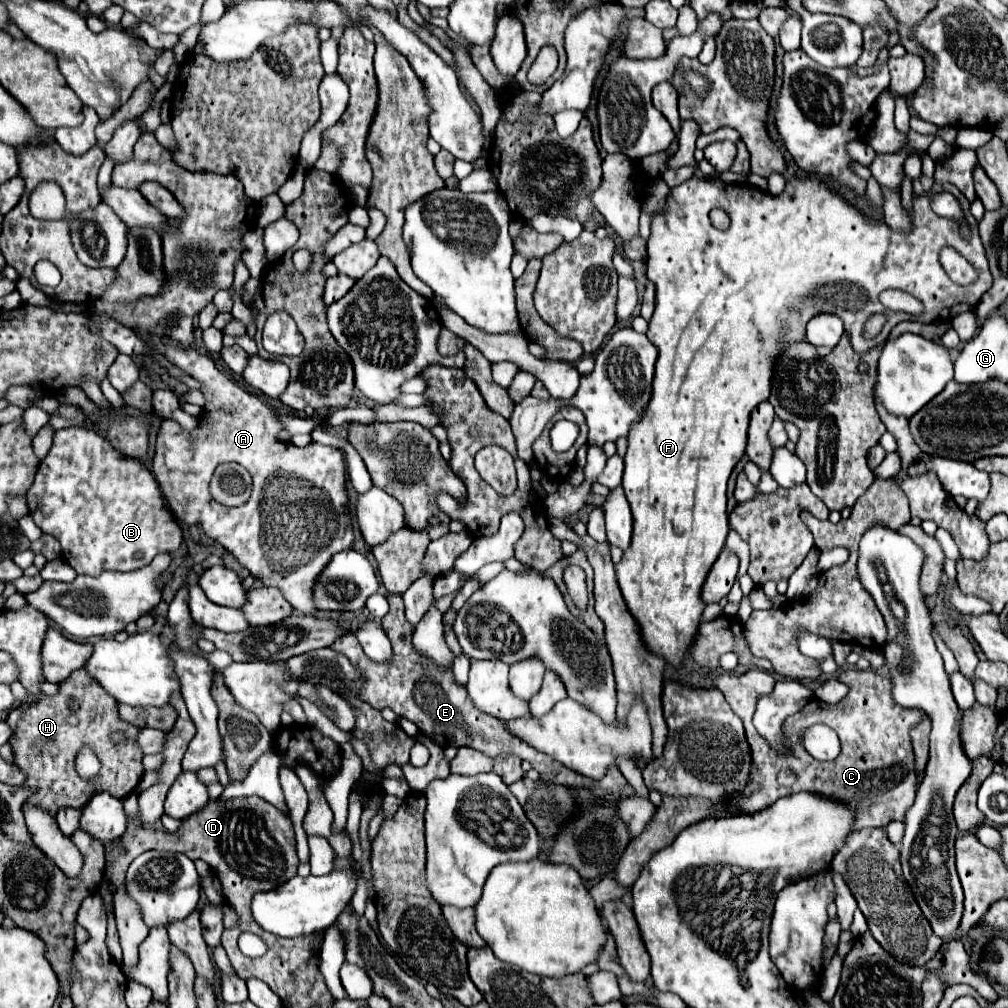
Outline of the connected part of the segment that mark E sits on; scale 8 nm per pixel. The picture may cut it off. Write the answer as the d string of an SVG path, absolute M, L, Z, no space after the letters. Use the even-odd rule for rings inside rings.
M388 595L388 603L390 603L390 611L382 617L382 627L384 627L386 635L390 637L392 651L394 651L388 663L372 663L352 633L347 633L342 639L336 639L332 645L334 651L344 653L350 662L364 673L366 683L362 689L362 699L368 701L370 705L374 705L374 709L382 711L382 709L390 707L398 717L412 721L420 729L422 735L426 735L440 747L450 747L450 745L474 747L488 757L510 753L510 755L516 755L516 757L528 761L546 781L556 781L562 785L570 785L574 789L588 789L596 797L606 797L606 795L612 795L618 799L620 797L636 797L634 787L624 779L624 775L618 771L618 767L610 767L602 779L594 781L590 777L584 777L584 775L564 767L562 763L554 761L546 753L534 749L530 743L512 735L500 719L480 713L468 699L466 689L462 685L458 685L458 681L454 679L452 667L438 669L438 665L434 665L434 661L426 661L426 657L418 657L418 653L414 653L414 645L412 645L414 625L410 625L410 621L406 621L406 617L404 617L402 597Z

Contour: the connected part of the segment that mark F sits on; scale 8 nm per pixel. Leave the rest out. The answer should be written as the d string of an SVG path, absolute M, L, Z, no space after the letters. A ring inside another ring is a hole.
M808 175L808 177L790 177L786 181L786 189L782 195L770 195L764 193L762 189L752 187L750 183L726 183L722 179L714 179L714 181L700 181L700 179L688 179L682 185L670 189L668 201L666 201L666 209L664 213L660 213L658 217L654 217L652 221L652 235L648 239L648 279L656 285L656 311L648 323L648 331L646 337L654 343L654 347L658 349L658 361L656 361L656 373L654 373L654 383L652 383L652 399L646 407L646 413L642 415L642 419L632 425L630 435L628 435L628 453L626 453L626 467L624 467L624 493L628 497L630 509L632 509L632 517L634 517L634 533L632 533L632 545L630 549L624 553L622 561L616 565L616 575L618 575L618 583L620 583L620 591L626 599L626 605L630 609L630 613L636 617L636 621L640 623L642 629L642 639L646 641L646 647L658 655L662 655L666 661L670 661L672 665L678 665L688 649L688 645L692 643L692 637L698 629L700 623L700 615L704 609L704 603L700 599L700 589L702 583L706 579L706 573L710 571L712 563L716 561L718 553L724 547L726 535L728 535L728 513L726 513L726 483L728 477L734 469L734 465L740 461L740 457L744 455L746 449L746 439L748 439L748 421L750 421L750 413L754 407L758 407L762 401L768 401L770 397L770 389L772 389L772 375L774 375L774 361L778 361L778 353L782 353L782 345L786 345L786 341L806 341L806 323L810 321L810 317L816 317L818 313L834 313L844 321L844 329L850 337L850 345L854 349L854 353L862 355L868 353L870 349L882 345L888 335L890 329L894 325L898 325L900 321L912 321L918 319L920 323L932 323L932 321L944 321L944 319L952 319L958 313L964 311L974 311L974 307L978 305L980 297L992 287L992 275L988 271L988 259L984 255L984 247L982 241L978 237L978 221L970 215L970 201L966 201L966 197L962 197L962 193L954 187L954 185L938 185L934 183L934 187L926 193L926 195L912 195L914 197L914 205L908 211L912 217L912 227L908 233L904 231L892 231L880 217L874 215L866 215L864 211L860 211L854 203L850 203L848 199L844 199L842 195L838 195L834 189L830 189L830 185L826 185L820 177ZM940 191L948 191L952 193L958 201L960 201L960 209L964 213L964 219L970 227L970 239L966 241L960 233L960 223L954 219L942 219L936 217L930 211L930 195L932 193L940 193ZM712 207L720 207L726 209L726 213L730 215L732 223L728 227L728 231L718 231L716 227L712 227L708 213ZM944 247L954 247L962 257L966 257L978 271L980 277L974 285L968 287L960 287L956 285L944 271L942 263L940 263L940 251ZM886 289L900 289L906 291L910 295L914 295L918 301L922 301L924 305L924 313L920 315L910 315L910 313L902 313L902 311L894 311L894 315L888 315L888 323L882 329L882 333L872 339L872 341L864 341L862 339L862 327L866 323L866 319L874 313L886 311L886 307L880 303L878 295Z

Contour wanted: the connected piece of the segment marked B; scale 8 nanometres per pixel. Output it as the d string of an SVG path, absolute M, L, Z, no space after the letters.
M86 427L54 433L52 449L40 461L26 499L34 523L60 541L62 555L76 573L96 577L106 569L134 571L158 553L176 551L182 541L182 529L164 505L154 475L140 461L118 455Z

